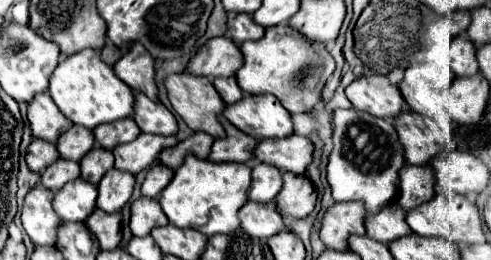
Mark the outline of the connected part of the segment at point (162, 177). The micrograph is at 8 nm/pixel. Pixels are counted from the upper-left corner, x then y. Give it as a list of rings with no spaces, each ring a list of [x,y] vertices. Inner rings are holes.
[[[154,164],[146,174],[146,180],[142,184],[142,194],[148,198],[156,198],[172,178],[174,178],[174,172],[168,166]]]

